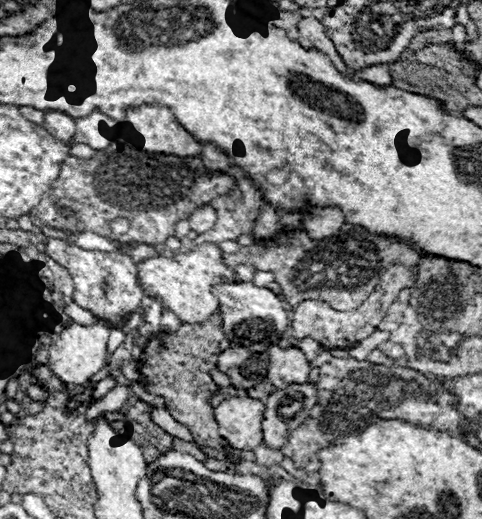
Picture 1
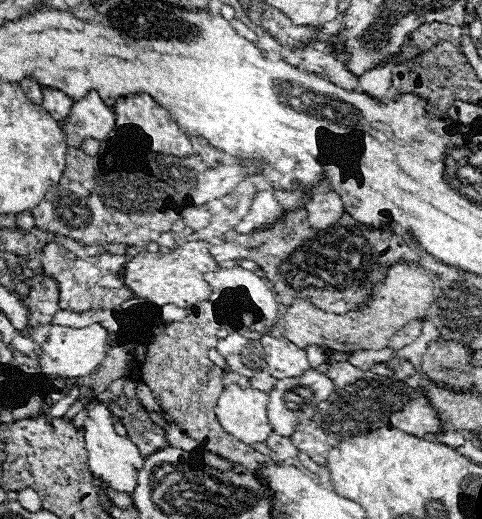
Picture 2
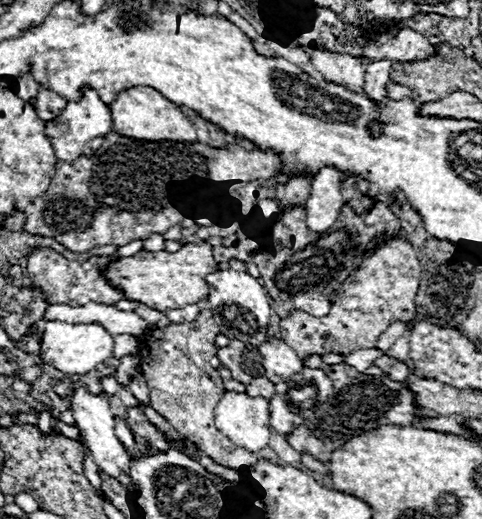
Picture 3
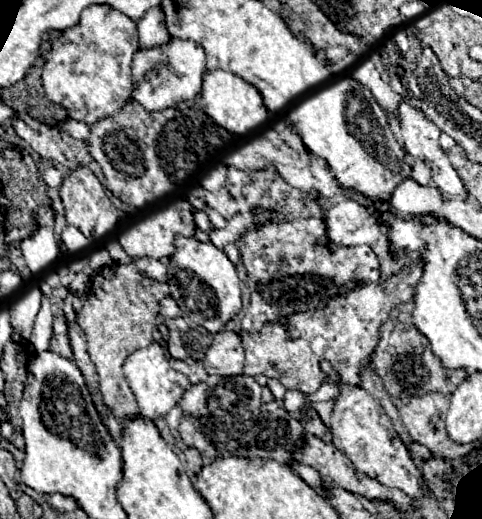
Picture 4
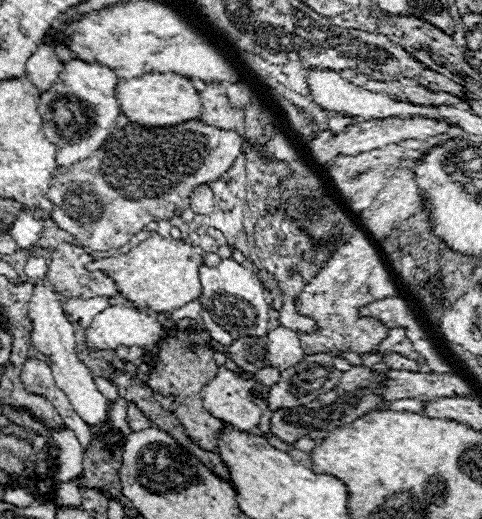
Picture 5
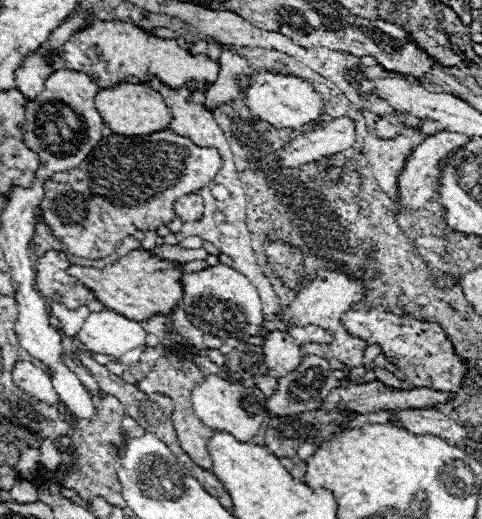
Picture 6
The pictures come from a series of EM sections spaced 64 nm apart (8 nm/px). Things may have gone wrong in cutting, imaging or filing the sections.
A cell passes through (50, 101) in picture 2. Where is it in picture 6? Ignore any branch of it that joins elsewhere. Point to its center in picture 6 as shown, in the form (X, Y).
(31, 76)

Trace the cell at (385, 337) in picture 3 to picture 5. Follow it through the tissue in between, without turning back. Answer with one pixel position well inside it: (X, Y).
(397, 335)

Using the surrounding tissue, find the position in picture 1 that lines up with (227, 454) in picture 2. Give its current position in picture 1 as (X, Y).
(218, 457)

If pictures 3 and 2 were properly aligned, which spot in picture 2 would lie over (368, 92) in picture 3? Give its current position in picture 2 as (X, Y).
(365, 98)

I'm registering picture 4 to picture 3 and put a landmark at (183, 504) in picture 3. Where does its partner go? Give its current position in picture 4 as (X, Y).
(64, 423)

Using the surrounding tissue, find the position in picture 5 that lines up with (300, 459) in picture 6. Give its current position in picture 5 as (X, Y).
(300, 446)

